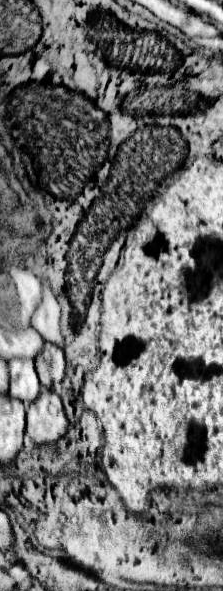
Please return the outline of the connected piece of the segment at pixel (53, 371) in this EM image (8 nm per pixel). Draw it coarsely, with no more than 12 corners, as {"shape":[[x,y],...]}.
{"shape":[[51,343],[35,361],[41,385],[53,389],[65,377],[65,355]]}

